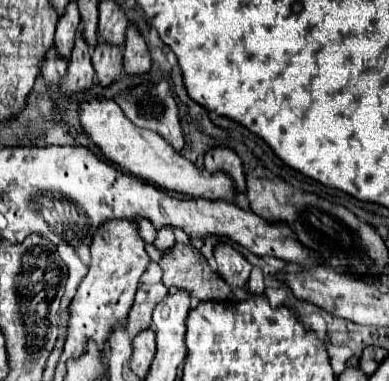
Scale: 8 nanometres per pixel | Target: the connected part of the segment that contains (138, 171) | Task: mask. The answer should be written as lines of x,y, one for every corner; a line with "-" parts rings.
87,101
81,103
81,125
85,133
99,145
103,155
129,171
131,175
137,175
161,189
177,191
191,197
203,197
203,199
235,199
233,181
225,173
215,175
201,175
201,171
187,161
183,155
175,153
171,145
165,143
165,139
153,131
145,131
137,125
133,125
121,111
121,107
115,101

